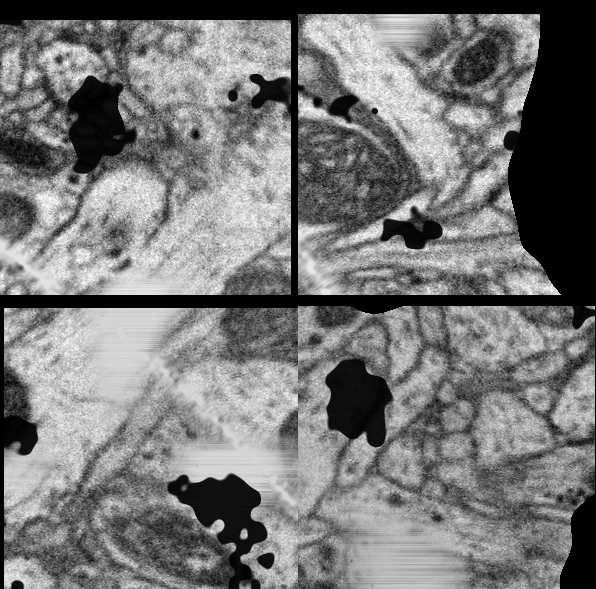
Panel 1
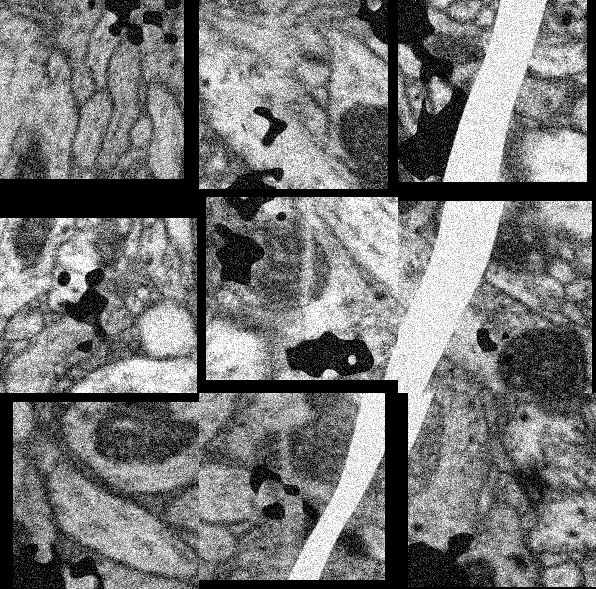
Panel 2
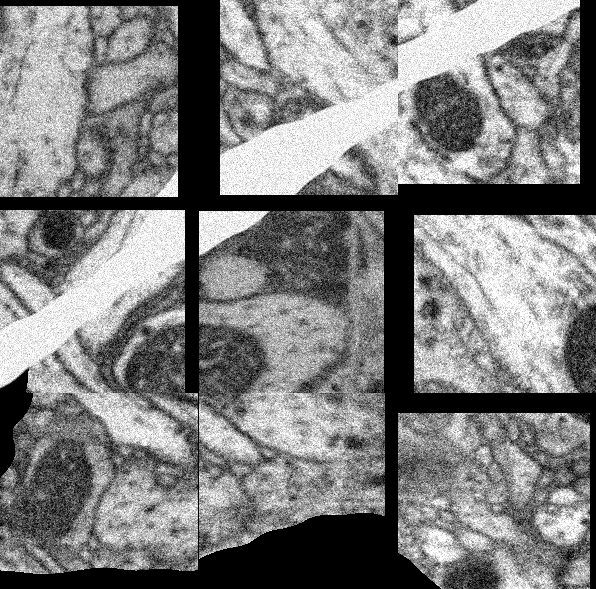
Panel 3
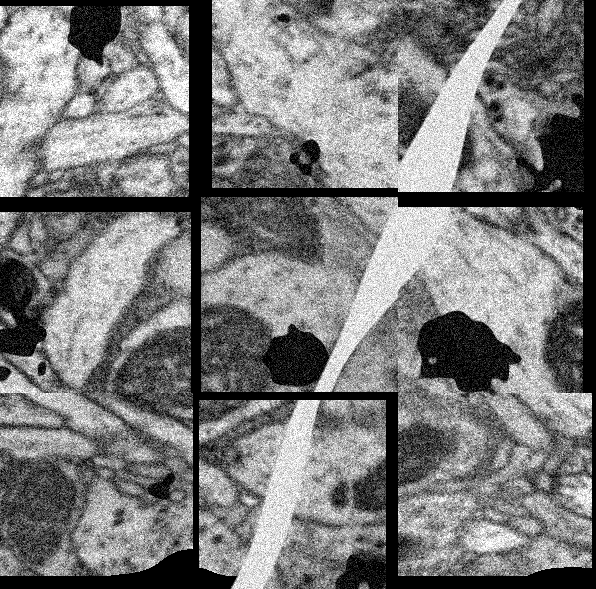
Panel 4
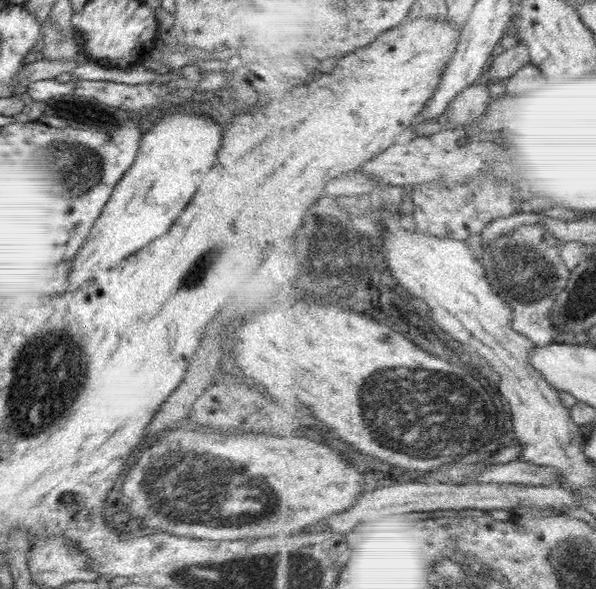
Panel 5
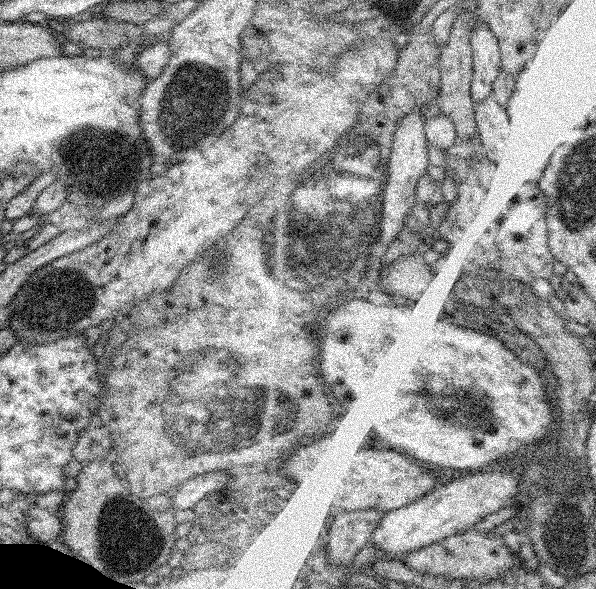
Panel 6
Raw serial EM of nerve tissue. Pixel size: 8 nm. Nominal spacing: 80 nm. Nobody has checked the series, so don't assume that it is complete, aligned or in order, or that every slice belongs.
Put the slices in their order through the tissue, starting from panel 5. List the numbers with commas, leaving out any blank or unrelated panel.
5, 1, 4, 3, 2, 6

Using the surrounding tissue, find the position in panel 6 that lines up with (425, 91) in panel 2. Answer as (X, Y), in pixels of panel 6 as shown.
(145, 48)

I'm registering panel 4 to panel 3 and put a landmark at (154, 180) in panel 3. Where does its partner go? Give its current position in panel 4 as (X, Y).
(130, 238)

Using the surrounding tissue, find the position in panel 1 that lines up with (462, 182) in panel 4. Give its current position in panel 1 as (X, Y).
(107, 269)

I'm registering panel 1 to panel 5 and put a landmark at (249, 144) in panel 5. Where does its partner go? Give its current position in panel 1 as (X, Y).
(188, 213)

